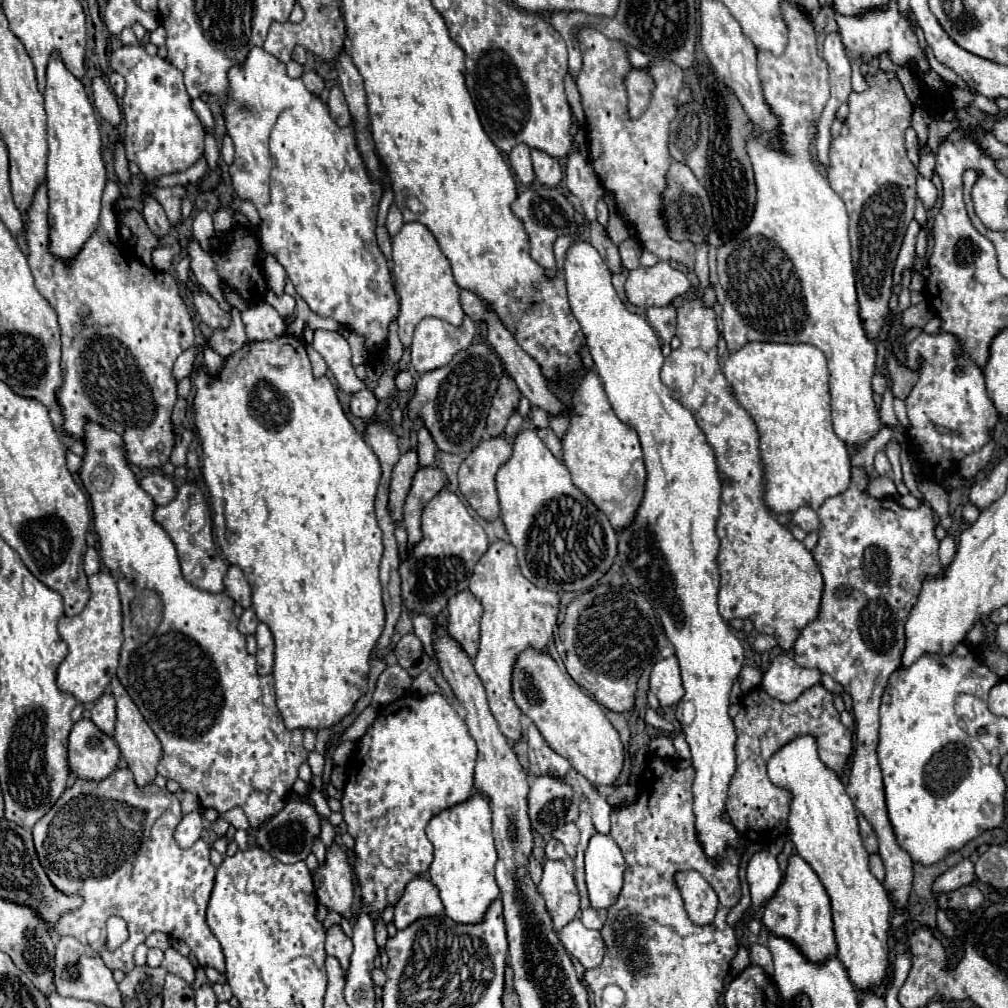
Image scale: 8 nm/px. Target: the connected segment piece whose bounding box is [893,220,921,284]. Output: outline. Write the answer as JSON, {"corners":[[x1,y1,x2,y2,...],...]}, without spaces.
{"corners":[[913,220,909,224,907,232,905,232,905,238,903,238,897,262,895,262,895,270,893,270,893,284,899,284,903,270,907,270,907,268,913,266,913,260,915,260,915,238,917,238,919,230,921,230,921,226]]}

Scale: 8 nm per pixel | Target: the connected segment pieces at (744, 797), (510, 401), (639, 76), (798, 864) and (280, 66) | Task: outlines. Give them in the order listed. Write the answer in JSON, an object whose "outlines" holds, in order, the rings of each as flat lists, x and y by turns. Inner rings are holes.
{"outlines":[[[821,684,805,690,791,704,779,702,767,696,761,688,755,688,741,700,741,710,733,718,733,724,737,732,737,770,729,782,729,796,725,808,731,816,733,826,743,838,761,846,769,846,787,834,787,812,791,804,791,794,783,788,777,788,767,778,765,766,771,758,771,752,777,752,781,746,801,734,813,734,817,738,821,760,827,764,827,768,841,774,853,750,853,732,841,724,839,712,833,706,833,696]],[[503,376,503,380,499,382,499,390,491,402,491,410,489,410,489,418,487,418,487,434,489,436,503,434,509,416,519,406,519,398,521,398,521,392,517,390,515,380,511,380,509,376]],[[631,70,625,78,625,84,629,92,629,114,631,118,639,118,649,104,653,80,651,76,647,76,645,70]],[[797,854,789,856,785,882,767,902,763,912,763,924,769,928,769,932,779,932,779,936,791,936,791,940,795,940,795,944,799,944,799,948,803,948,803,952,811,956,811,960,823,962,823,956,837,954,829,896,815,870]],[[251,48,241,64,229,68,227,76,229,90,223,118,235,144,235,160,229,166,229,174,235,194,241,200,251,200,261,214,263,250,277,254,297,294,315,314,335,318,339,324,363,332,363,336,371,340,371,352,379,350,387,340,389,322,397,318,399,298,391,284,387,260,375,238,375,218,383,190,371,182,363,166,355,144,355,128,339,128,331,120,327,104,315,98,301,78,289,78,285,64,263,48],[263,168,269,170,267,176,253,174,253,170]]]}

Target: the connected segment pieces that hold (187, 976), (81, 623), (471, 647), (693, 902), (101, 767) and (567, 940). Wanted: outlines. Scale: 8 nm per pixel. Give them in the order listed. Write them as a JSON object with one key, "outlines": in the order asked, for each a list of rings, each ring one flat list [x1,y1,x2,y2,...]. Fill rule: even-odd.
{"outlines":[[[167,948,165,960,163,960,161,966,163,966,167,972,183,978,183,980,189,982,189,984,195,980,195,968,193,968,193,964,189,962,189,958,181,956,181,954,179,954,177,950,173,950,173,948]],[[97,572,89,576,91,598,87,606,75,616,63,616,59,620,59,634,67,642,69,652,57,668,57,686,65,694,73,694,75,700,87,704,105,694,119,664,119,652,123,644,123,614,117,592,117,582,109,572]],[[463,590,451,596,447,610,449,634,463,646,463,650,471,658,475,658,479,648,479,620,483,614,481,602,469,590]],[[687,870,677,876,677,886,681,890,681,896,685,900,685,908,687,908,687,914,691,916,691,920,699,926,711,924,713,916,707,916,707,912,703,912,703,910,709,908,715,892,707,884,707,880,699,872]],[[79,720,69,732,69,770,83,780,107,778,119,762,119,748,91,720]],[[575,918,557,936,565,950,575,956,583,968,595,968,601,964,605,944,599,930,589,930,581,924,579,918]]]}

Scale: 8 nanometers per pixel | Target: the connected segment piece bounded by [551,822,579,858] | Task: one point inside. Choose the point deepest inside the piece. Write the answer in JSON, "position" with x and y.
{"position":[569,835]}

